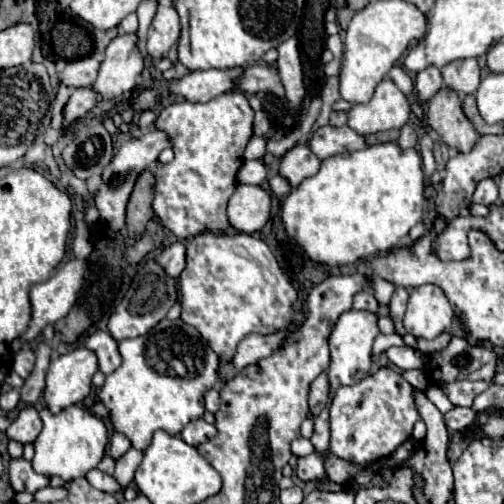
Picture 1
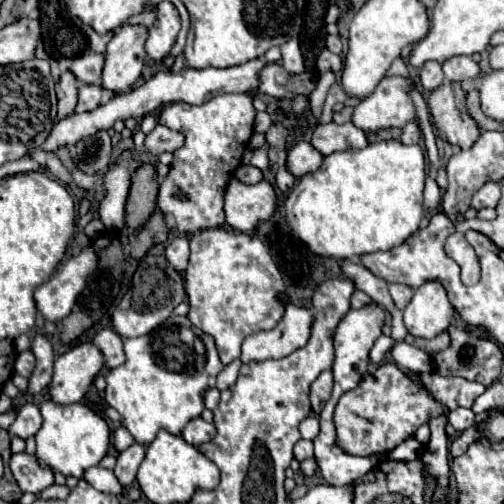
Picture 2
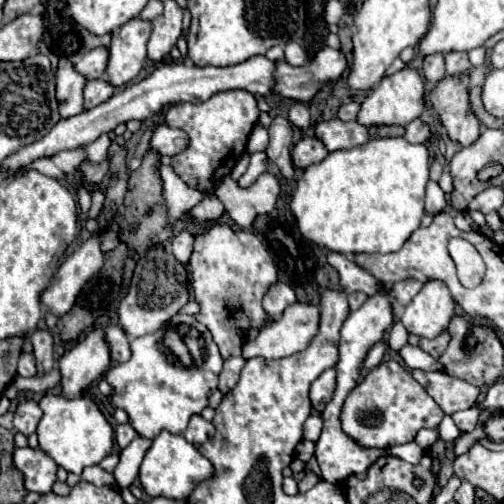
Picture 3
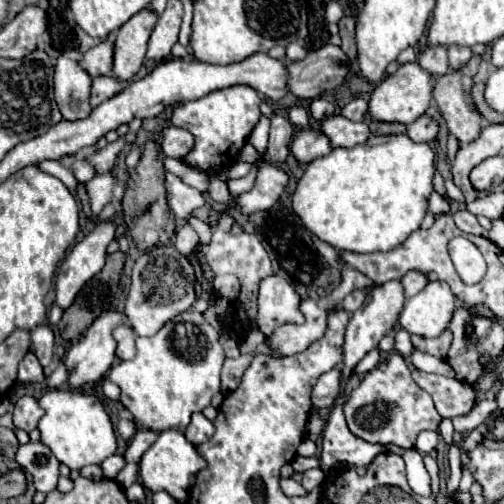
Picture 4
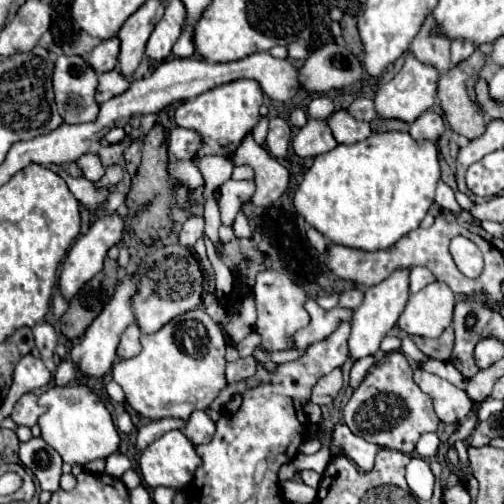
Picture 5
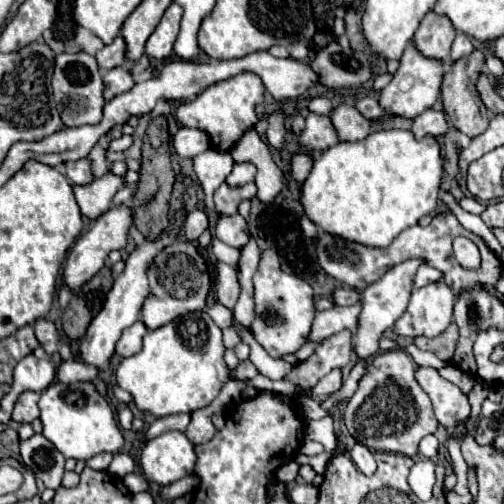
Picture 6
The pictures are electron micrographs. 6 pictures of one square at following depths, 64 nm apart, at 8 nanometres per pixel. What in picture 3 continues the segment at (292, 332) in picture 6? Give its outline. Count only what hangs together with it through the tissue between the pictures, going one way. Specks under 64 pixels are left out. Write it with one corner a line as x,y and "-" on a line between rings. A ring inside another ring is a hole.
276,282
268,290
268,296
264,298
264,310
272,316
272,320
278,320
282,316
284,308
294,304
294,302
296,302
294,290
282,282

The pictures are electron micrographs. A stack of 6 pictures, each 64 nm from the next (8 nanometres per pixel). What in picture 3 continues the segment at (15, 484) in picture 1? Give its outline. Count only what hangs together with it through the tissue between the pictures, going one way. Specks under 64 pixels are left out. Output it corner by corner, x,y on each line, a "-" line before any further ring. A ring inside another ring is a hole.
26,446
14,450
14,466
20,470
24,478
24,488
28,492
46,494
56,482
56,462
48,460
48,456
44,456
44,452
40,452
38,448
30,450

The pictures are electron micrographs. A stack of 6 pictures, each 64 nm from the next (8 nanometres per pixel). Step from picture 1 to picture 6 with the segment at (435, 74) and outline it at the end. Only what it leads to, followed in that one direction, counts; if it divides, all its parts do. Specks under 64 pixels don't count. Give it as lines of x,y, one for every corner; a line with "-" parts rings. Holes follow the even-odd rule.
428,12
414,34
414,46
422,56
448,64
454,36
456,32
446,16
436,16
434,12

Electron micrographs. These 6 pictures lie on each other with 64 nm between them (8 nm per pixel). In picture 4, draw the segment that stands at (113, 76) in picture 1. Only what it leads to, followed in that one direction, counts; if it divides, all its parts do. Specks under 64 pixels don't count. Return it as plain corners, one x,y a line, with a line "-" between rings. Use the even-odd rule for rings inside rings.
142,10
116,32
114,66
112,66
112,74
116,80
130,82
136,76
136,72
144,62
146,44
156,20
158,16
154,12

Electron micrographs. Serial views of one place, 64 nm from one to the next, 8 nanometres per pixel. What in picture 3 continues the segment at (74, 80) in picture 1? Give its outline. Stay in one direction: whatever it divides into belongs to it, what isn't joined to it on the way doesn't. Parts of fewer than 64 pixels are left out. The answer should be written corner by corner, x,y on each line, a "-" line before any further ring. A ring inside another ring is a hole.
94,48
80,62
76,62
74,68
86,80
106,80
106,64
108,64
108,50
106,48

